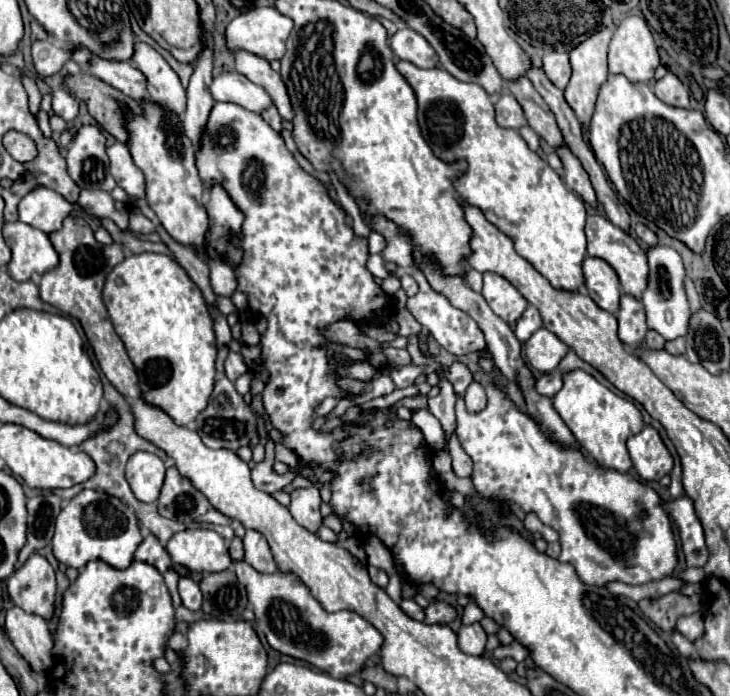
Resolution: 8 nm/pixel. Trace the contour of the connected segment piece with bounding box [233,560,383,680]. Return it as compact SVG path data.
M235 560L235 574L241 580L241 584L245 584L247 590L247 598L249 604L253 606L255 612L255 624L257 630L261 630L269 642L269 646L281 654L305 660L309 664L313 664L315 668L327 672L333 678L345 680L351 674L359 674L363 664L375 656L383 644L383 636L377 628L373 628L365 618L361 618L357 612L327 612L319 600L311 594L311 590L293 574L293 572L273 572L273 574L261 574L257 572L253 566L249 566L245 560Z

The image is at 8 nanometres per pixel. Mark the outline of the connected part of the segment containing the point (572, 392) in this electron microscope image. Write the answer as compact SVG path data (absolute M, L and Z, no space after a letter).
M575 370L563 376L563 388L553 398L553 408L561 416L561 420L569 426L579 446L603 468L627 472L631 468L631 458L625 448L629 436L635 436L643 430L643 416L639 408L627 400L599 384L591 374L583 370Z

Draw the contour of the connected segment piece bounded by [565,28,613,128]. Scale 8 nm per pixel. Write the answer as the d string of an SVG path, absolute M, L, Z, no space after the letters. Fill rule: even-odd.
M603 28L601 32L589 36L585 42L581 42L577 48L571 50L571 68L573 68L573 76L565 88L565 100L567 104L573 108L577 120L583 124L583 128L589 126L591 122L591 114L595 110L595 100L597 100L597 92L601 88L601 84L607 80L607 46L611 40L613 28Z

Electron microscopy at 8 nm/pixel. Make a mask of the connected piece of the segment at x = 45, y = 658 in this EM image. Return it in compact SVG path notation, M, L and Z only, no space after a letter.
M13 606L5 612L5 630L29 666L35 672L47 676L47 672L53 668L53 638L47 622L41 616L27 614L21 608Z

